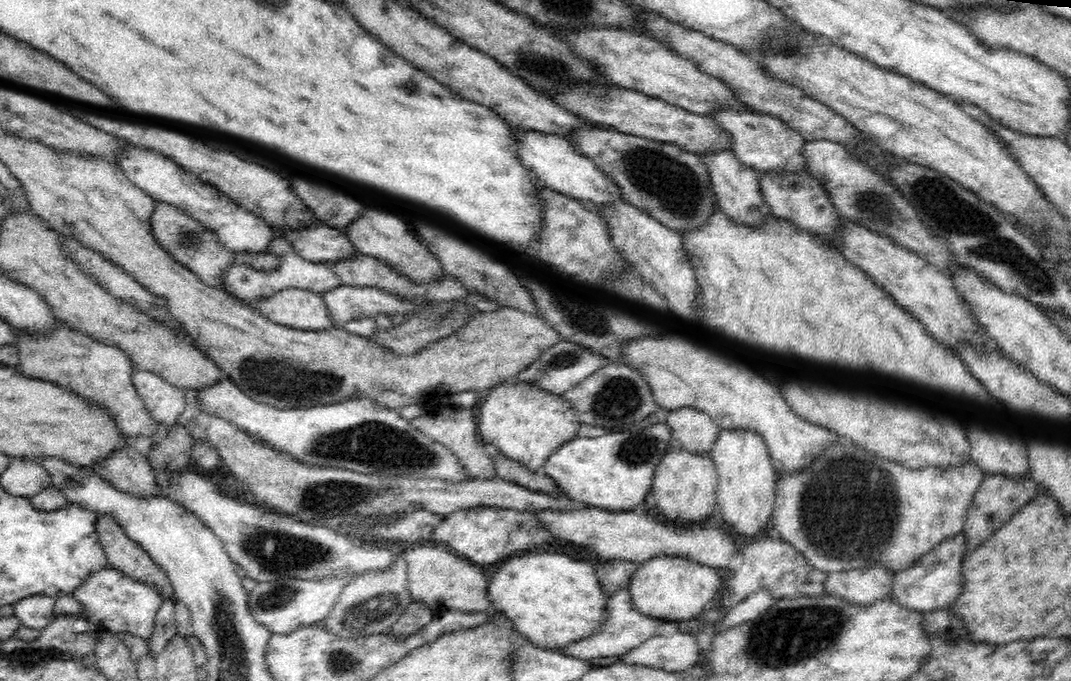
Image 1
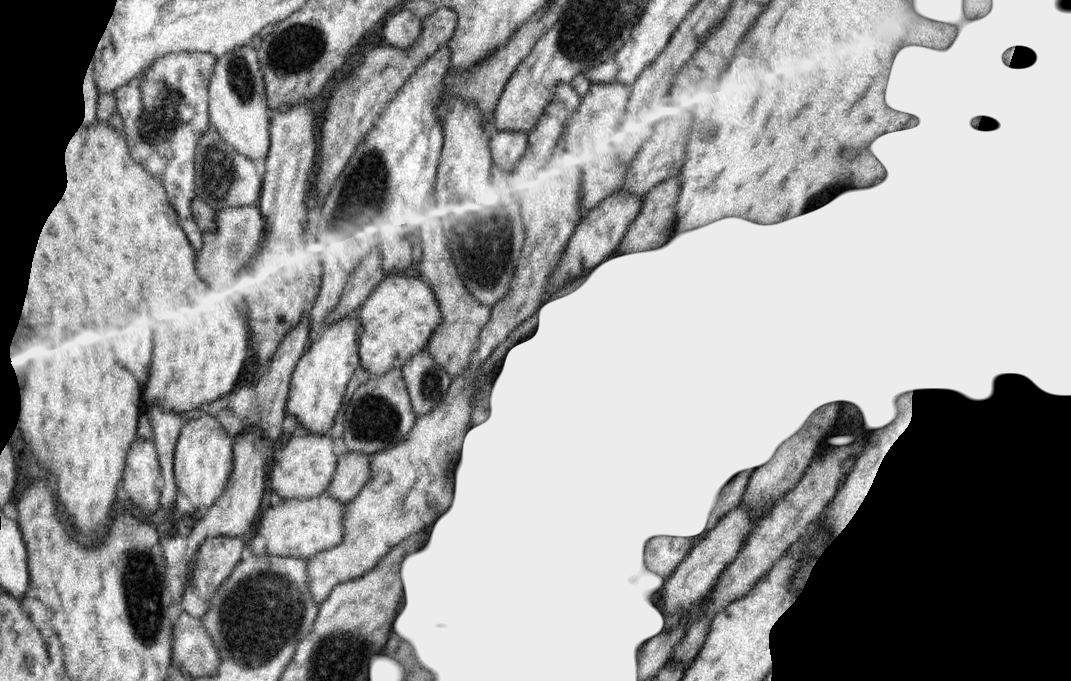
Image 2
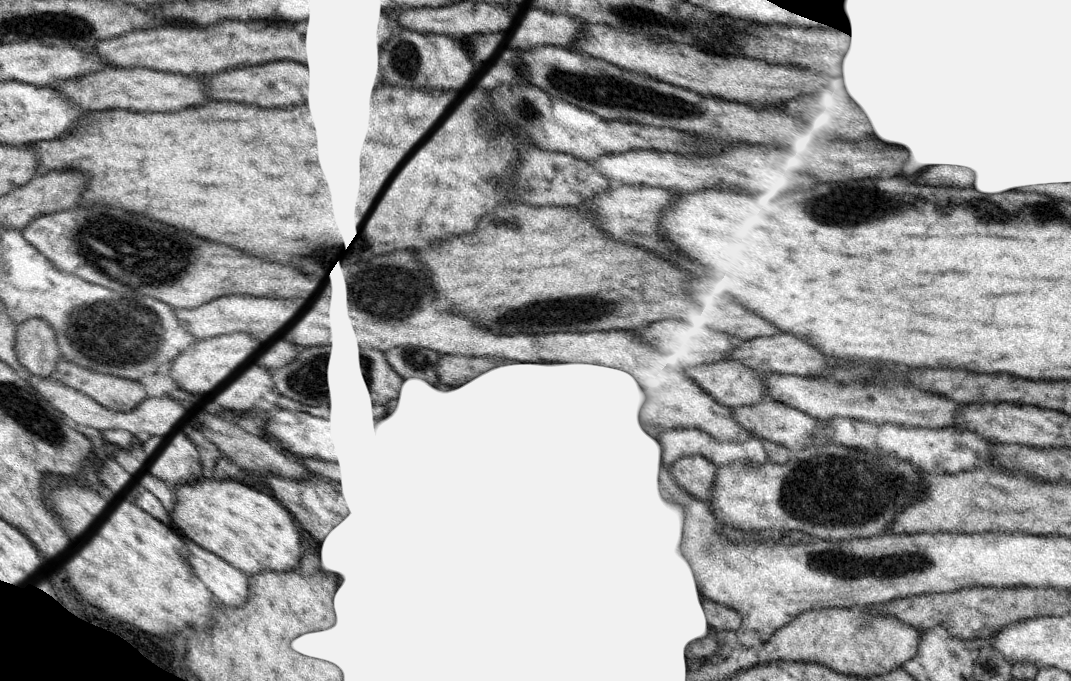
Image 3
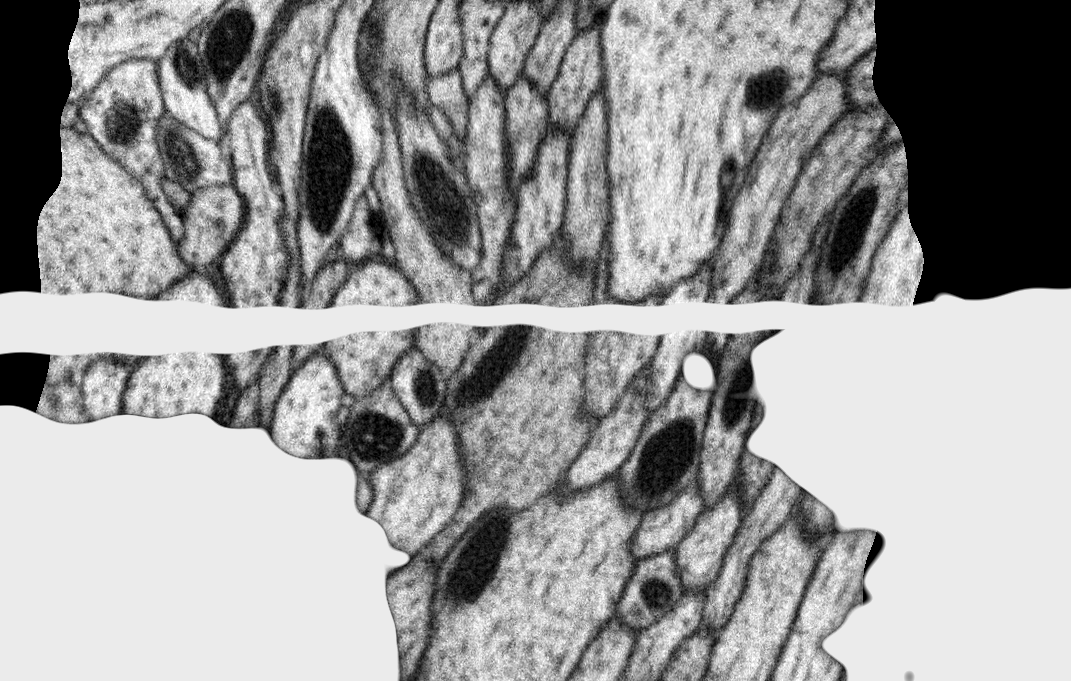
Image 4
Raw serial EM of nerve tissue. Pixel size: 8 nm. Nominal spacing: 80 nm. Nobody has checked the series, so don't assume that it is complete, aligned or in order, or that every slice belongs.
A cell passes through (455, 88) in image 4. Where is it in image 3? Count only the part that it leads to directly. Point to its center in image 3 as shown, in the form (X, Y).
(698, 475)

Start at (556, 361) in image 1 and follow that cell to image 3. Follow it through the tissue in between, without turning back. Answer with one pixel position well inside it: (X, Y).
(416, 364)

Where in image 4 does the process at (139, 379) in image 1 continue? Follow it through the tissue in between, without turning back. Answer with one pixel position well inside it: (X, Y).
(232, 47)

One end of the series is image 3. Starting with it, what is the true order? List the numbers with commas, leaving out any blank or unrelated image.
3, 2, 4, 1

